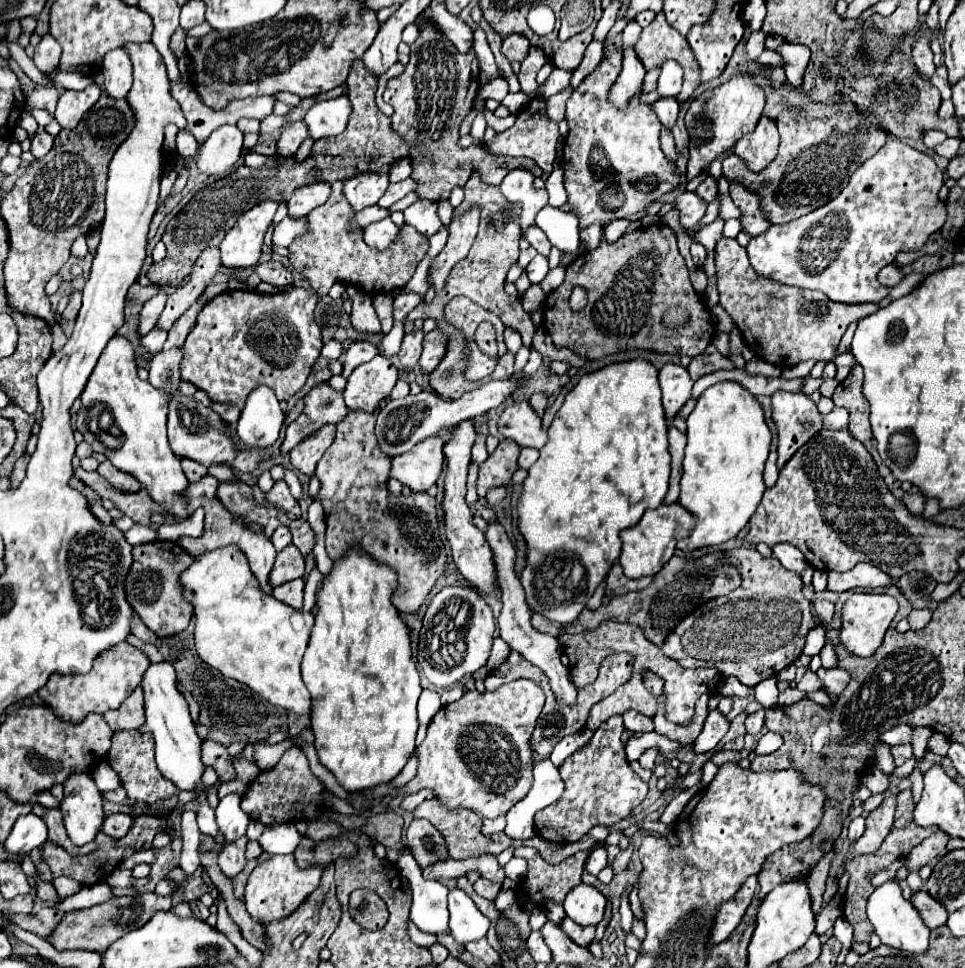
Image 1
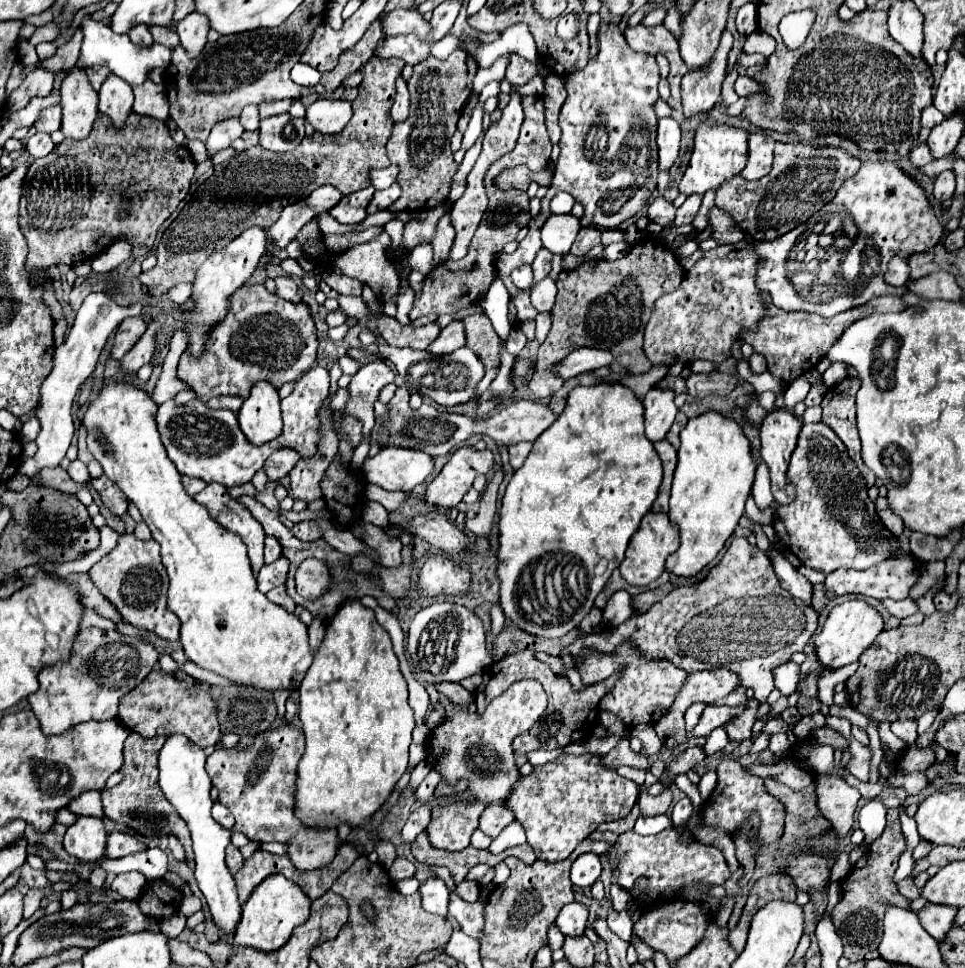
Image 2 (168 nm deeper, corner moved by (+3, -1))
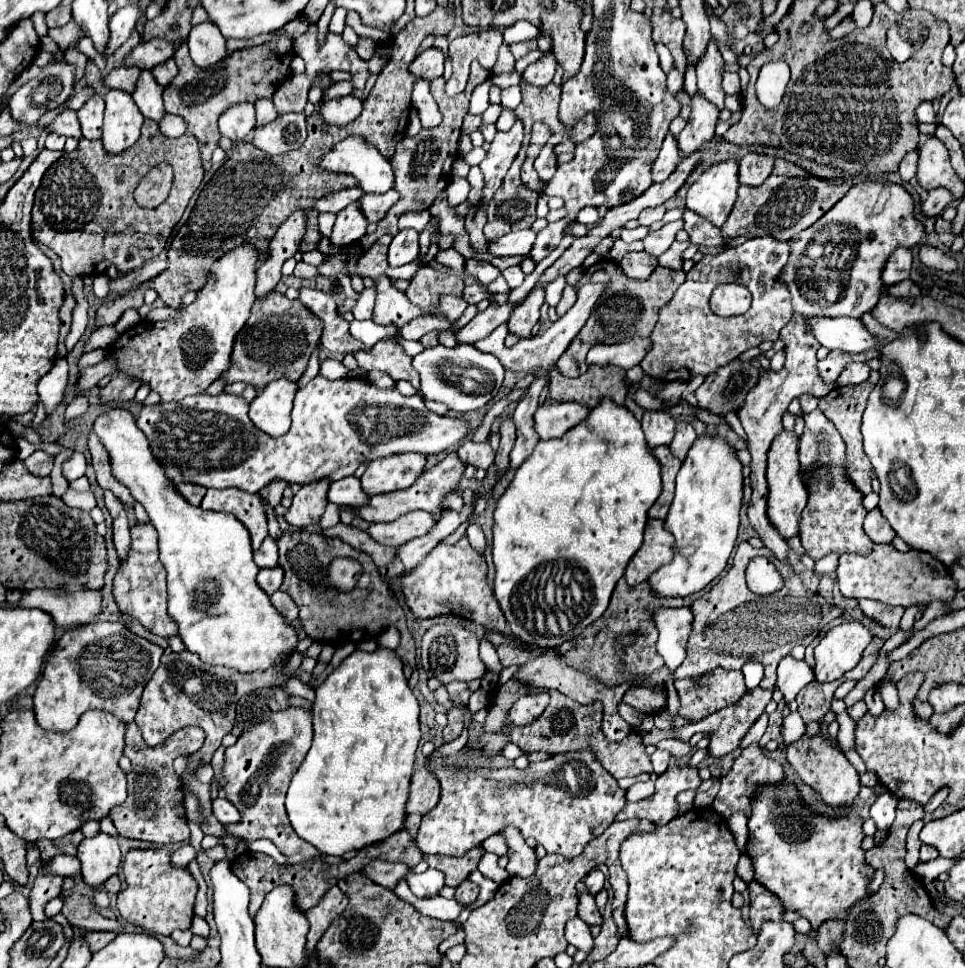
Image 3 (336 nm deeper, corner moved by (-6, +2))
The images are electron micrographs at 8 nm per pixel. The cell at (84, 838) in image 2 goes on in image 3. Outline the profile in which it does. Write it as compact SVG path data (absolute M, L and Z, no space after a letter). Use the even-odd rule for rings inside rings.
M99 831L97 835L83 839L77 849L77 857L81 861L81 877L87 885L99 887L111 875L117 873L121 865L121 851L117 845L117 837Z

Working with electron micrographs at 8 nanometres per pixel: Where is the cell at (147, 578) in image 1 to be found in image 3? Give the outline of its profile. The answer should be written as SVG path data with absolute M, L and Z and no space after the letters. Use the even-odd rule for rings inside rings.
M133 525L131 527L131 549L123 563L119 563L117 575L113 577L113 597L119 609L133 619L137 619L143 627L153 631L155 635L175 637L179 635L177 623L167 613L167 571L159 561L159 547L155 527L147 525Z

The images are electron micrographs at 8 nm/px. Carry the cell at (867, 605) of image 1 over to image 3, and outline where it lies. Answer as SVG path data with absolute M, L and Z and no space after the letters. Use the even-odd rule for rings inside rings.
M845 621L827 631L815 647L815 679L835 681L853 669L865 647L873 641L873 633L861 621Z

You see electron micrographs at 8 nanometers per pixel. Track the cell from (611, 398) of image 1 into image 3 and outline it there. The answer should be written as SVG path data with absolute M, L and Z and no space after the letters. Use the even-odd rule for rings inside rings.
M601 397L599 403L589 411L587 419L571 427L563 437L541 441L535 447L533 455L517 469L511 485L499 497L493 513L495 525L491 555L497 569L495 597L507 617L513 635L533 647L557 647L565 639L577 637L589 623L601 617L609 605L615 583L619 581L619 577L623 577L629 559L641 547L643 529L649 519L647 511L651 509L659 493L661 465L645 441L641 423L627 407L613 403L613 399L609 397ZM561 561L573 561L575 565L583 567L587 575L591 575L591 591L595 595L595 603L591 603L591 611L583 615L583 619L571 631L557 637L545 637L549 629L547 621L539 621L539 609L545 611L545 607L537 601L539 575L547 563Z

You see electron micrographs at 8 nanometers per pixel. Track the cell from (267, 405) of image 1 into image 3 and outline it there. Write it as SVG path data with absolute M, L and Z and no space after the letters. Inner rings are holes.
M287 379L271 381L259 395L251 401L249 419L257 429L271 437L281 437L291 425L291 403L297 391L297 383Z

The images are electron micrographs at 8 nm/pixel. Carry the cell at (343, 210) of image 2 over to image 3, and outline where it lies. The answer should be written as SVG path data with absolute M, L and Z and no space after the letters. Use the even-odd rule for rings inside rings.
M355 201L355 203L347 205L343 211L337 213L337 221L335 221L335 227L333 227L331 241L335 245L351 245L365 235L367 223L369 221L361 211L359 201Z

